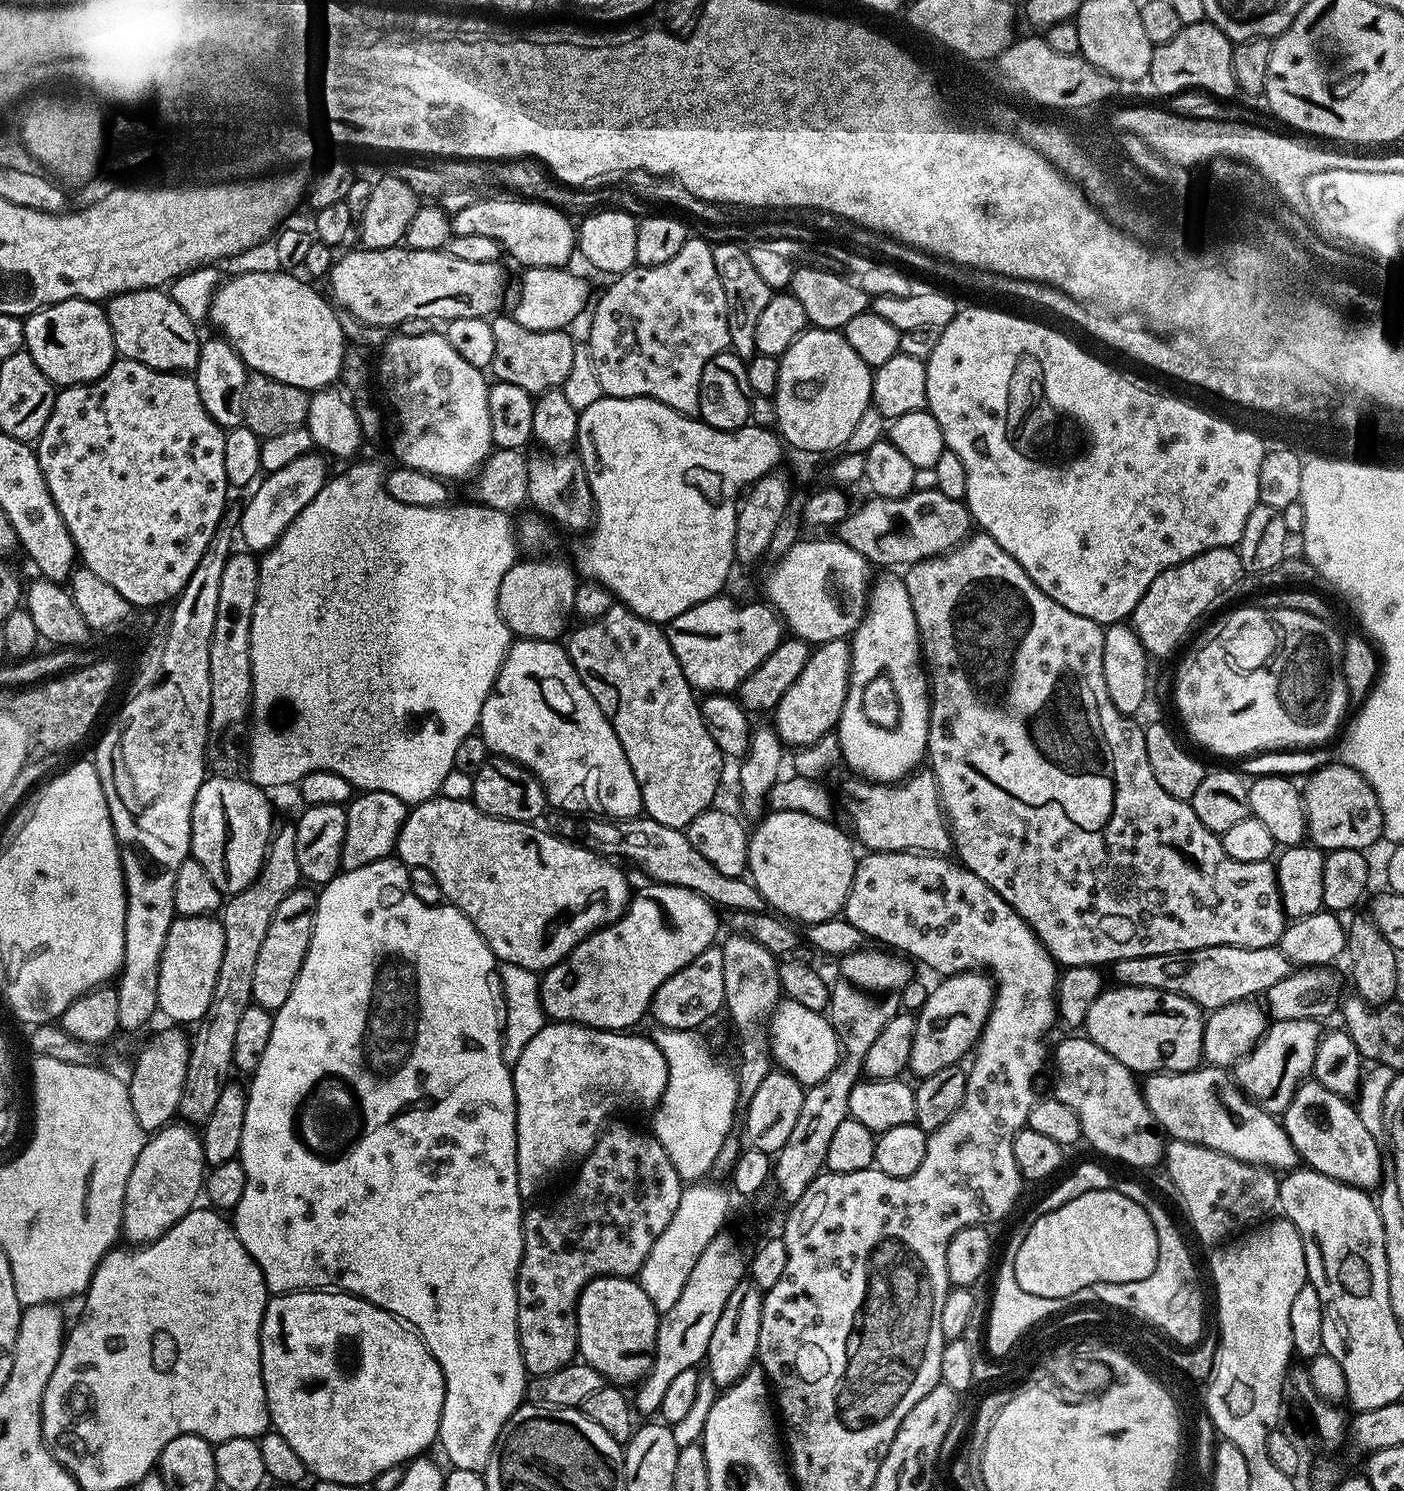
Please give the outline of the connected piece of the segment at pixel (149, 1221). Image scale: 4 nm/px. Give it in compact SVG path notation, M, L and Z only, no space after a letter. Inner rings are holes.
M173 1122L156 1129L145 1139L142 1154L130 1170L122 1214L122 1236L129 1245L152 1244L197 1207L206 1179L202 1136L187 1122Z

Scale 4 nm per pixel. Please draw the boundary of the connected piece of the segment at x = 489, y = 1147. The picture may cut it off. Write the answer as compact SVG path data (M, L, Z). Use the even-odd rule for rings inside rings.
M385 858L375 860L358 870L341 871L336 877L319 889L316 897L316 912L314 926L310 934L310 946L306 950L306 958L302 962L302 970L290 990L290 998L277 1008L272 1017L270 1043L266 1046L266 1054L262 1054L262 1062L258 1062L256 1071L251 1073L252 1085L247 1085L248 1101L246 1102L246 1123L242 1126L242 1142L238 1157L242 1170L246 1170L246 1190L242 1194L242 1202L234 1210L234 1227L242 1246L258 1262L264 1275L264 1281L269 1293L283 1294L285 1292L302 1292L305 1290L339 1290L350 1292L353 1296L361 1296L369 1300L374 1306L386 1310L397 1320L411 1326L420 1333L425 1346L434 1354L438 1366L444 1375L444 1405L440 1415L439 1447L444 1447L448 1455L449 1465L458 1470L474 1470L483 1473L485 1466L490 1462L490 1454L498 1442L498 1434L502 1426L517 1412L520 1405L525 1403L526 1389L530 1381L530 1373L524 1366L522 1350L520 1349L520 1327L518 1326L518 1290L516 1279L522 1262L524 1249L524 1213L520 1208L522 1197L518 1190L518 1170L516 1169L516 1095L512 1085L512 1070L502 1058L504 1049L504 1023L506 1022L506 1006L504 1005L504 991L500 988L500 977L497 972L498 961L490 950L488 943L478 934L472 924L472 919L460 909L447 902L427 904L416 897L412 889L412 880L409 869L401 864L399 859Z

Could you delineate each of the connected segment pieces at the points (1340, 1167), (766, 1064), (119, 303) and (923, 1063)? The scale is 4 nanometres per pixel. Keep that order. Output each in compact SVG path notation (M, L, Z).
M1309 1078L1298 1086L1294 1098L1290 1098L1290 1106L1282 1113L1282 1123L1290 1142L1294 1142L1294 1150L1307 1167L1355 1188L1381 1187L1380 1171L1384 1168L1380 1161L1381 1141L1366 1130L1351 1099L1334 1094L1334 1090L1326 1090L1326 1086Z
M739 934L729 937L728 941L719 945L722 950L722 979L726 986L724 1003L726 1013L728 1012L737 1034L740 1035L740 1099L747 1102L754 1090L758 1090L762 1078L766 1078L766 1074L774 1068L767 1022L772 1015L772 1009L780 1003L782 993L778 982L777 957L772 956L766 946L754 942L754 938Z
M143 288L120 292L107 301L106 311L114 346L123 359L142 362L142 366L163 372L188 374L195 369L202 343L202 336L196 333L197 321L191 320L167 291Z
M980 970L959 972L956 976L943 977L939 982L941 984L929 991L926 1002L915 1013L916 1025L908 1068L916 1078L960 1064L963 1056L967 1057L975 1049L996 996L996 985L991 975Z

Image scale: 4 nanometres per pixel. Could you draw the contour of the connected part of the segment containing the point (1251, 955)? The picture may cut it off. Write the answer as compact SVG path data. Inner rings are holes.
M1210 946L1174 954L1150 954L1138 958L1122 958L1111 965L1110 976L1125 988L1153 988L1190 998L1202 1010L1221 1008L1230 1002L1259 997L1270 986L1282 982L1294 970L1294 965L1278 946L1270 948L1239 948Z

